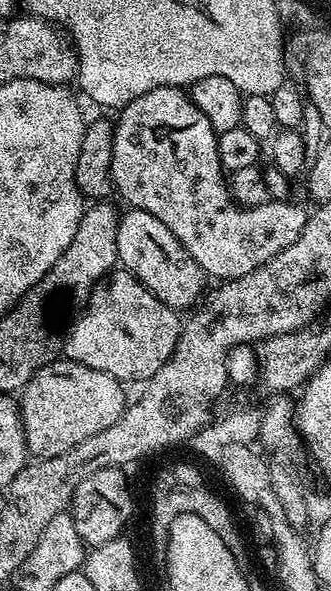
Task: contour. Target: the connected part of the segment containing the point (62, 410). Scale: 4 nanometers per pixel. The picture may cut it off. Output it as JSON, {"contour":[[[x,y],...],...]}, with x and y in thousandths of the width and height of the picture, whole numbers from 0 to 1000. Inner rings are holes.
{"contour":[[[175,606],[124,619],[66,657],[57,677],[85,766],[121,778],[160,775],[196,768],[196,761],[233,748],[305,734],[317,721],[341,721],[390,682],[387,672],[372,672],[372,657],[375,651],[329,633],[245,619],[230,609]]]}

